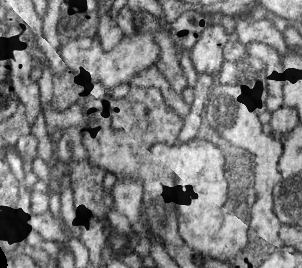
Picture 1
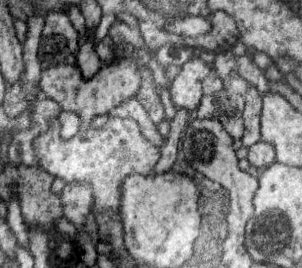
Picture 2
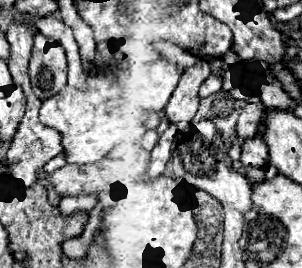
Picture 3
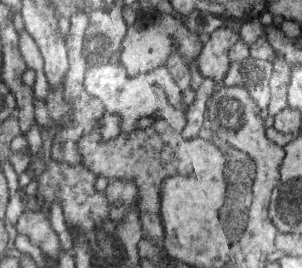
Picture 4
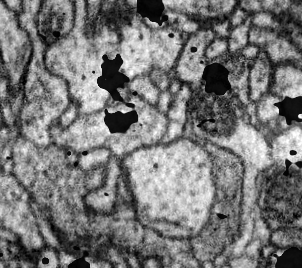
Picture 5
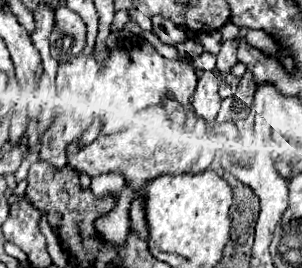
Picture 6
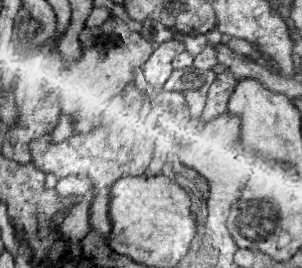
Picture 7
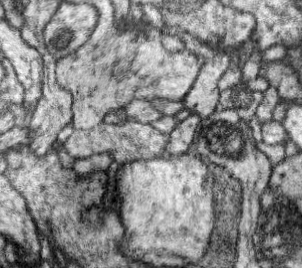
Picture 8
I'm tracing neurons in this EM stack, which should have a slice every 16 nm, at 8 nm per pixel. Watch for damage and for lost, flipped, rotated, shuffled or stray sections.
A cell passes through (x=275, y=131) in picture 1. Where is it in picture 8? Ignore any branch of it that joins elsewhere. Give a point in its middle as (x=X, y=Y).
(x=275, y=133)

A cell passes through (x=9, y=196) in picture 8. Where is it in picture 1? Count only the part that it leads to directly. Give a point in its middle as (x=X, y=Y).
(x=49, y=229)

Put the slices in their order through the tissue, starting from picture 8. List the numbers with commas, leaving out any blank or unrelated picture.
8, 3, 5, 6, 7, 4, 2, 1

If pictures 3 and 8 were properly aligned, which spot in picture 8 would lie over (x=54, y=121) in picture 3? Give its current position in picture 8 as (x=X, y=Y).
(x=68, y=83)

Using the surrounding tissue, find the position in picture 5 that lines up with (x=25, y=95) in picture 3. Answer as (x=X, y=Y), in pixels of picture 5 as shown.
(x=30, y=38)

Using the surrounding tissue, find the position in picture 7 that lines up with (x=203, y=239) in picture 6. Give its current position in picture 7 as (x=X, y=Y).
(x=167, y=234)

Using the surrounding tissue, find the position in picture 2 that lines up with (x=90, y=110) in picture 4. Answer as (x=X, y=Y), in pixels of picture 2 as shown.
(x=47, y=110)

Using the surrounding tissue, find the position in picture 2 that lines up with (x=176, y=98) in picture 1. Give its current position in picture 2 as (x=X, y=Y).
(x=153, y=130)

